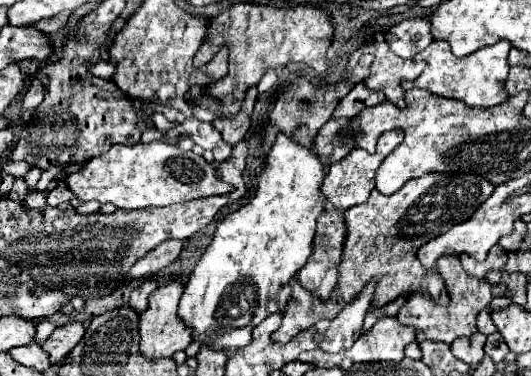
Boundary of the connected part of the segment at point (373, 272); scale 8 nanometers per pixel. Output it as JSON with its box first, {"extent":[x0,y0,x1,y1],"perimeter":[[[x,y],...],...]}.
{"extent":[272,174,494,344],"perimeter":[[[424,174],[422,178],[410,180],[400,192],[392,194],[392,196],[384,196],[378,194],[378,190],[374,190],[374,194],[370,194],[368,202],[352,206],[350,210],[346,210],[344,220],[346,220],[346,240],[344,240],[344,250],[342,250],[342,260],[338,266],[338,284],[332,290],[330,298],[326,302],[320,302],[314,296],[304,296],[304,288],[296,282],[290,280],[292,286],[292,296],[290,302],[284,308],[284,318],[282,318],[282,326],[272,334],[272,340],[278,344],[286,344],[290,342],[298,332],[308,330],[316,320],[320,318],[336,318],[336,314],[350,304],[368,282],[376,282],[376,290],[374,290],[374,300],[372,300],[372,308],[382,308],[384,304],[396,300],[398,296],[410,296],[412,292],[426,292],[426,274],[428,270],[422,268],[422,264],[416,258],[416,246],[420,246],[426,238],[422,236],[422,230],[446,230],[466,218],[470,218],[470,214],[474,214],[474,210],[494,192],[494,186],[478,176],[478,174]]]}

